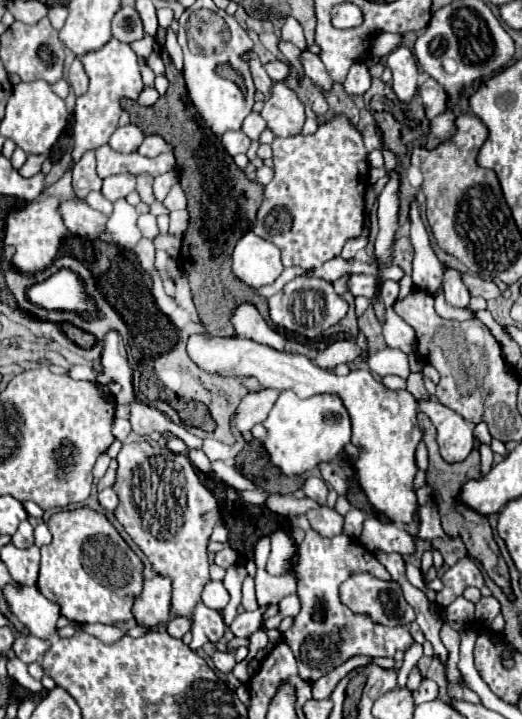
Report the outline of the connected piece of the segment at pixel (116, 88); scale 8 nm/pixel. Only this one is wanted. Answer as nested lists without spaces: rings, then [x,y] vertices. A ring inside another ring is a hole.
[[[111,38],[97,52],[81,56],[81,62],[89,76],[89,90],[85,96],[77,98],[77,106],[73,112],[73,162],[77,162],[87,150],[97,150],[109,140],[119,122],[121,98],[135,100],[135,96],[139,96],[139,88],[143,88],[143,80],[137,66],[137,54],[117,38]]]

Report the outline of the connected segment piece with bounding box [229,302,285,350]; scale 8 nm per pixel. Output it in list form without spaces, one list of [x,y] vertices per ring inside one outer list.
[[[243,302],[237,308],[233,308],[231,312],[231,324],[235,328],[235,332],[243,338],[255,340],[259,344],[267,344],[271,348],[279,348],[283,350],[285,346],[285,338],[279,336],[259,314],[259,310],[251,304],[251,302]]]

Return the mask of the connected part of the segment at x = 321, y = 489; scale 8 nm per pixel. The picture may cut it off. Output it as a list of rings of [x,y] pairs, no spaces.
[[[309,476],[307,480],[305,480],[305,484],[303,484],[303,492],[305,492],[305,496],[309,496],[309,498],[313,498],[315,502],[319,502],[319,504],[325,504],[325,500],[327,500],[327,486],[325,486],[325,482],[321,480],[321,478],[313,478],[313,476]]]

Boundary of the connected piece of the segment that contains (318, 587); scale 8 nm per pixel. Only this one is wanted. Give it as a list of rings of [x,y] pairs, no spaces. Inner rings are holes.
[[[307,530],[305,540],[297,548],[299,548],[299,556],[295,562],[295,576],[297,576],[297,596],[301,600],[301,612],[293,618],[293,626],[283,634],[283,640],[293,650],[299,666],[299,676],[303,680],[315,682],[319,680],[319,676],[325,676],[327,672],[331,672],[331,668],[337,668],[339,664],[343,664],[343,660],[357,654],[371,656],[371,658],[375,656],[393,658],[397,650],[405,652],[415,642],[407,626],[383,628],[367,620],[367,616],[355,616],[353,612],[347,612],[347,608],[343,608],[337,588],[349,574],[371,572],[373,576],[379,576],[383,580],[391,578],[389,572],[377,562],[377,558],[369,550],[365,550],[359,542],[355,544],[357,550],[353,554],[353,560],[351,556],[345,556],[349,550],[349,542],[343,542],[343,534],[325,538],[325,536],[319,536],[315,530]],[[333,550],[339,552],[337,554],[339,558],[333,556]],[[335,560],[341,560],[343,564],[333,564]]]

